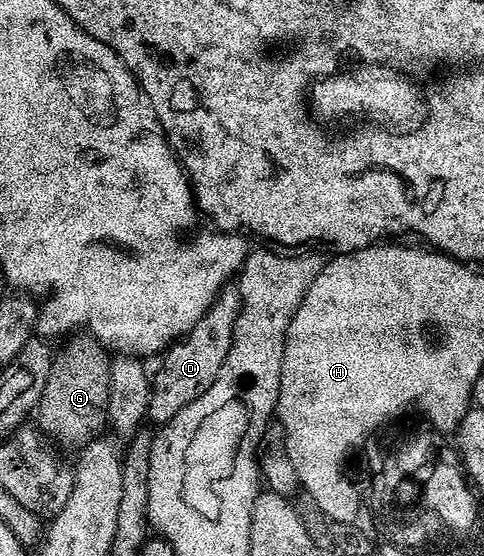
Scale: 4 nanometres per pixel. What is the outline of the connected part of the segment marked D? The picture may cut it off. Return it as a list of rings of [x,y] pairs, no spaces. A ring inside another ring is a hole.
[[[226,287],[217,295],[213,305],[206,310],[203,318],[195,322],[195,326],[186,336],[181,337],[176,344],[172,345],[164,353],[165,361],[161,369],[151,376],[151,387],[149,389],[149,415],[148,419],[154,425],[166,424],[183,406],[195,402],[215,382],[223,362],[227,358],[230,346],[233,345],[233,327],[237,321],[237,311],[241,309],[241,296],[236,287]]]

